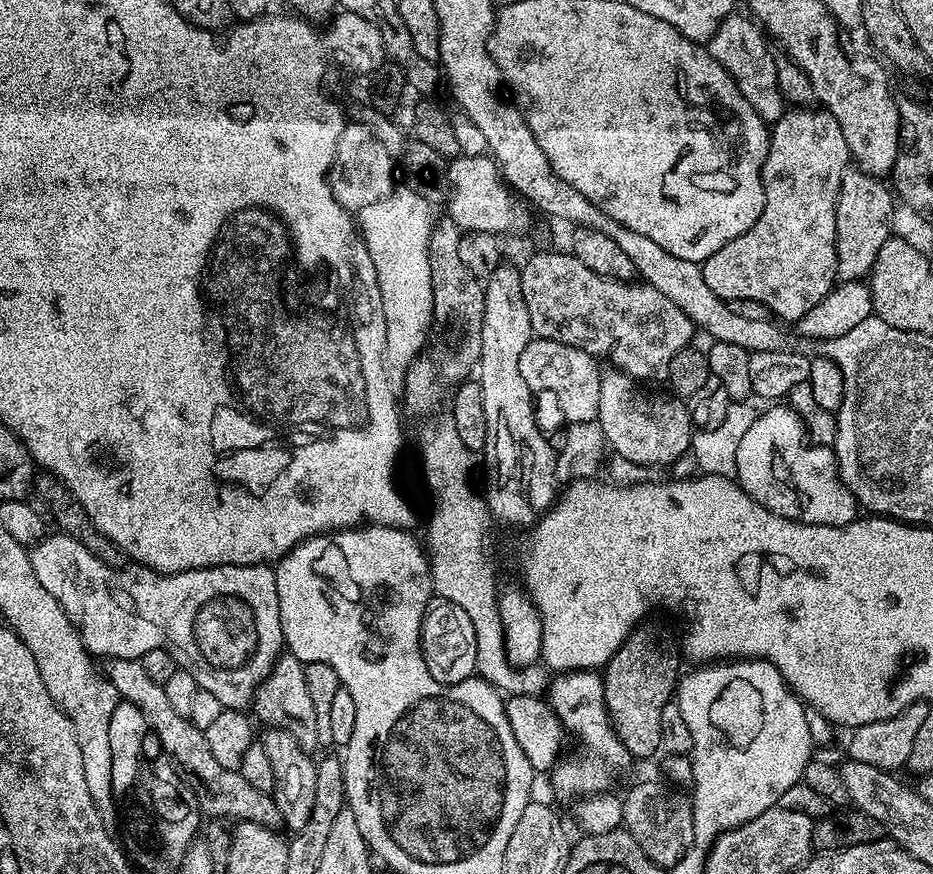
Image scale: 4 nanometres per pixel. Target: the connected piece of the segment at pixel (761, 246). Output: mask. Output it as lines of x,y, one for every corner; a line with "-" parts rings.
812,106
793,107
791,110
785,111
781,120
775,121
771,125
768,153
766,154
766,162
762,166
762,182
764,183
764,209
762,214
758,218
758,222
754,222
754,226
750,226
750,230
746,230
746,234
738,234
738,238
734,238
734,242
726,242
726,246
722,246
722,250
718,250
718,254
714,254
709,260
705,260
702,265
706,286
710,286
710,290
714,290
714,294
718,294
720,300
762,302
762,306
766,306
773,317
781,316
781,318
776,317
781,321
795,322
800,320
802,314
806,314
806,310
814,310
814,306
818,306
818,302
822,302
822,298
826,298
828,291
837,283
836,199
838,198
838,190
842,186
842,174
850,167
850,157
846,146
846,138
842,138
842,126
838,126
838,122
828,111
819,110
820,112
815,112
814,109
815,107

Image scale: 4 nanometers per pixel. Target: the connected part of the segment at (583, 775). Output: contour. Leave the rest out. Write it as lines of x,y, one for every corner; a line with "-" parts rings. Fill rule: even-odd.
596,670
566,671
553,675
546,699
564,723
565,733
581,740
580,753
577,756
565,755
552,769
550,779
553,790
564,800
574,796
583,798
611,793
616,779
628,763
633,763
634,757
628,753
626,746
622,746
622,742
618,742
618,734
614,734
612,729
606,710
603,675

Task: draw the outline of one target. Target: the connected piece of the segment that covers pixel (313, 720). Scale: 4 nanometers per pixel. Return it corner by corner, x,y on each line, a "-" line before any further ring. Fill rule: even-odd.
281,654
272,663
268,677
256,688
250,705
251,711
256,711
255,719
261,720
261,725
272,728
281,728
290,734
294,734
294,742
302,746
309,754
315,753
318,748
318,717
314,705
310,699
310,693
306,686
306,674
304,665
298,657
291,654

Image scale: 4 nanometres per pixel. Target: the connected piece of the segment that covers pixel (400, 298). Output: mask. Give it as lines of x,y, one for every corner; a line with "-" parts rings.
407,186
393,187
386,198
378,198
370,206
362,206
358,214
360,237
378,274
378,290
382,294
382,314
386,314
386,350
384,369
393,385
403,385
408,368
425,351
432,327
432,274
430,272
430,234
434,223
433,205
422,194

